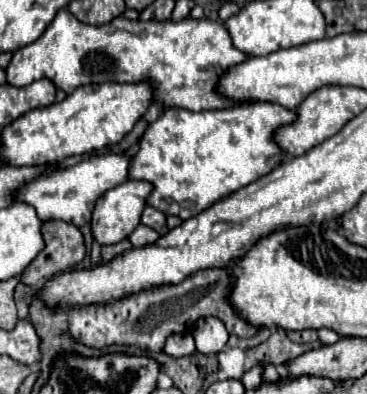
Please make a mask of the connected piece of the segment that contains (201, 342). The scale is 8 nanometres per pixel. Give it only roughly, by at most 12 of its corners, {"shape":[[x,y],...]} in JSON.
{"shape":[[216,317],[198,319],[194,339],[200,353],[218,353],[228,341]]}

